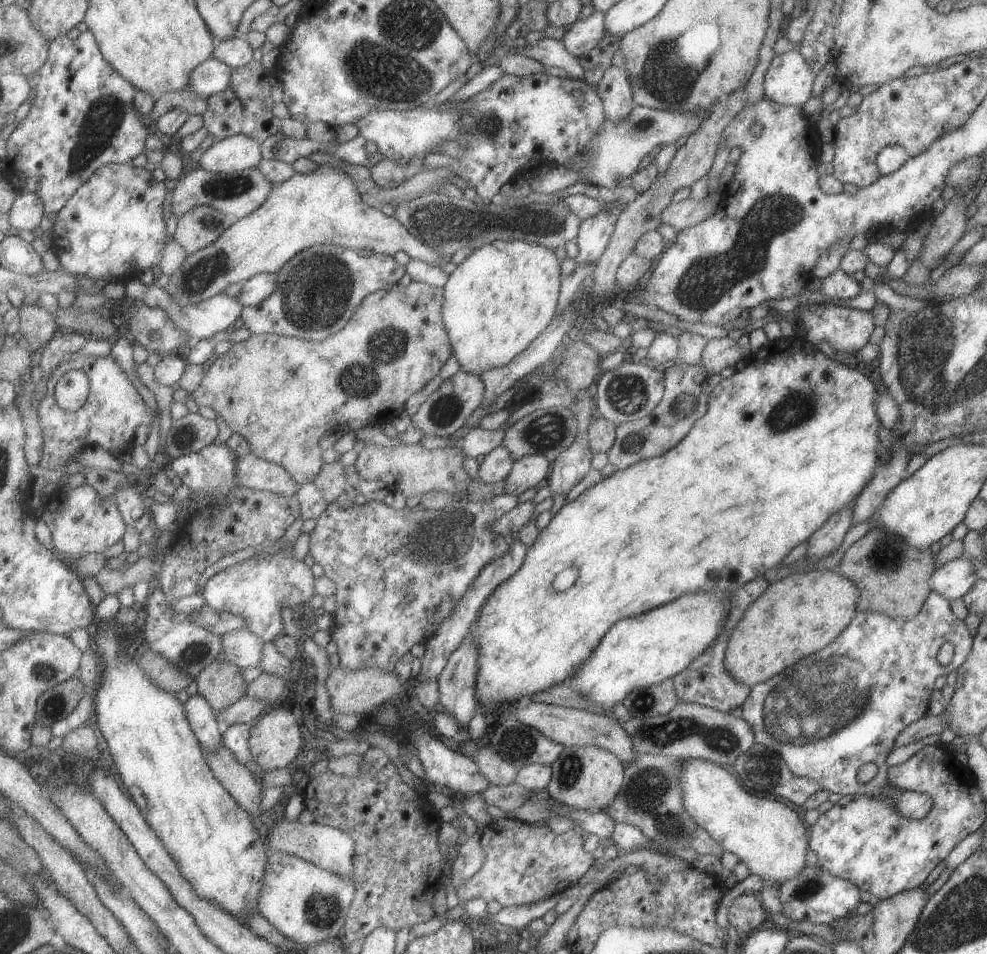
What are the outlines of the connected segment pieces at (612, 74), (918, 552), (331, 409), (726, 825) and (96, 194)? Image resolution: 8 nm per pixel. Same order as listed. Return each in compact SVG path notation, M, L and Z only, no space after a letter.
M611 65L606 68L594 87L603 101L605 115L612 123L628 115L633 106L632 90L627 71L623 66Z
M873 528L845 550L838 568L839 574L857 587L858 601L854 608L857 613L871 611L893 619L911 620L932 592L928 578L934 564L929 548L916 549L897 535Z
M412 280L407 286L394 284L382 288L380 291L369 295L356 310L356 314L349 324L336 335L329 335L323 342L309 342L307 339L276 335L275 333L252 333L244 341L233 344L229 351L218 355L215 362L206 372L204 382L191 395L199 406L208 406L217 415L221 415L233 432L240 434L249 444L250 452L259 458L276 462L284 466L298 482L299 486L313 483L320 475L321 469L326 465L323 460L323 450L319 450L319 432L321 428L345 428L345 430L361 430L369 425L377 425L382 422L393 422L399 415L405 412L405 404L413 394L417 394L425 384L429 384L435 376L439 376L443 364L454 356L448 328L444 323L445 289L432 284Z
M681 759L682 771L682 805L686 813L703 829L715 842L718 842L726 852L732 852L748 869L751 875L757 875L761 880L773 880L776 883L796 877L804 869L807 858L808 838L803 827L803 820L798 809L789 807L781 802L759 798L749 794L748 790L737 782L734 774L716 765L699 759Z
M111 163L101 167L69 200L67 206L58 213L53 224L52 241L58 252L62 268L67 272L86 275L92 279L106 279L109 282L120 281L124 284L138 274L158 266L163 258L163 246L171 237L167 235L165 222L165 198L171 184L155 180L154 173L143 167L131 164Z

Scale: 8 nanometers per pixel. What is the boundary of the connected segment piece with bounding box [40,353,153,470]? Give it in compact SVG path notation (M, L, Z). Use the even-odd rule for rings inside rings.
M75 353L71 360L63 360L50 370L46 382L45 397L40 402L40 419L44 432L44 453L40 465L45 469L57 470L63 465L71 465L67 458L73 450L86 447L103 447L108 451L117 448L133 448L137 428L153 424L153 410L147 406L129 374L119 366L113 356L83 356ZM81 371L89 375L91 392L87 404L77 412L62 409L56 401L56 384L68 372ZM67 462L67 463L65 463Z

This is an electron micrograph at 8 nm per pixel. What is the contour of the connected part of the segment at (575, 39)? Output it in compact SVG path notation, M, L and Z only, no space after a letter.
M594 10L585 20L575 22L561 41L572 55L582 57L594 49L603 38L603 21L604 14Z

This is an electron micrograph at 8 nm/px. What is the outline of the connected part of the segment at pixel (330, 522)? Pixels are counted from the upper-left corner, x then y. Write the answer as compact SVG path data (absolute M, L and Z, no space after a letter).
M507 494L478 503L462 501L455 496L447 498L447 503L442 509L427 509L420 504L412 508L405 506L403 509L396 509L387 505L384 500L376 501L376 499L349 508L342 507L339 501L328 503L326 511L317 519L316 526L311 531L309 553L313 556L315 562L322 566L325 575L337 586L337 593L335 594L337 608L334 613L336 626L332 630L332 638L339 651L339 667L352 671L379 667L393 673L395 664L403 656L409 656L411 648L417 648L417 644L424 645L425 641L436 633L443 621L455 610L457 601L469 590L481 570L498 556L503 556L503 554L509 552L511 539L498 533L494 529L494 525L498 520L501 520L502 516L505 516L505 513L511 512L518 504L519 500L516 496Z

